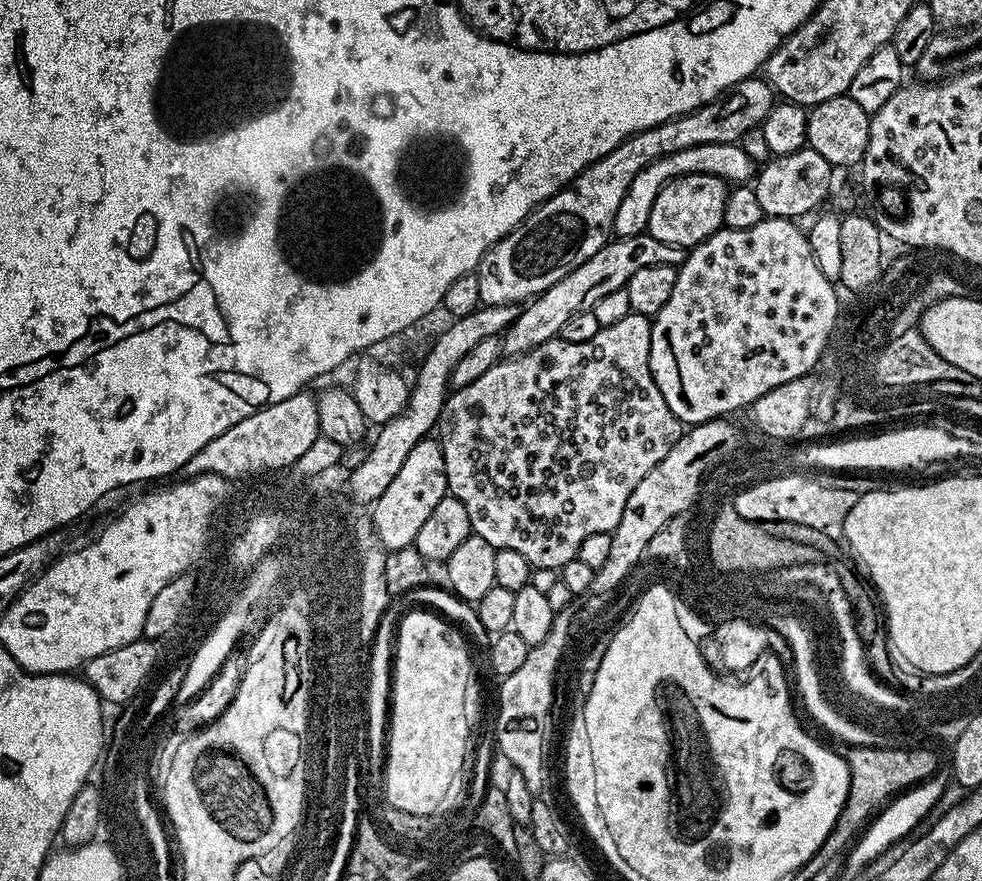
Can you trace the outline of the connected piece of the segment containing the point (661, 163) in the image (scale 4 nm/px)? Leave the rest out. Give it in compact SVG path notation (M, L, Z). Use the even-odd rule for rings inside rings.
M739 143L692 146L690 150L678 150L674 154L664 156L645 166L636 175L634 182L630 182L630 190L626 190L626 198L622 198L621 204L618 205L618 214L614 214L613 233L616 236L645 235L648 230L650 206L654 206L654 198L658 198L664 184L669 180L677 180L680 176L717 176L725 182L740 186L753 179L754 163Z

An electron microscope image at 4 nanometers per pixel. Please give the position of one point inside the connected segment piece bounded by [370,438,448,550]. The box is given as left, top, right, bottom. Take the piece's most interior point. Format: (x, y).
(402, 509)

